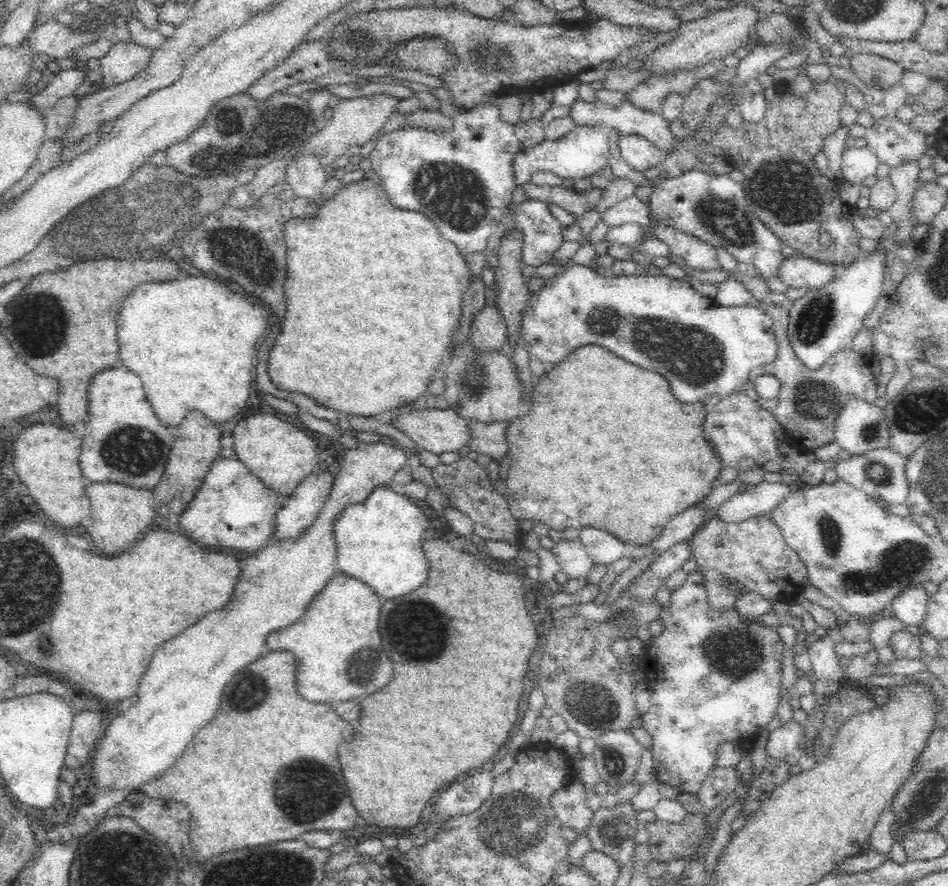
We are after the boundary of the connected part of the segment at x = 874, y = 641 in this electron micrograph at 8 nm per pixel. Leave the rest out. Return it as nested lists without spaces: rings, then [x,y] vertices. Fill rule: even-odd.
[[[888,610],[884,615],[868,623],[870,635],[868,640],[874,651],[878,653],[879,661],[882,663],[895,659],[893,650],[889,647],[890,636],[898,631],[906,630],[904,623],[898,619],[894,612]]]

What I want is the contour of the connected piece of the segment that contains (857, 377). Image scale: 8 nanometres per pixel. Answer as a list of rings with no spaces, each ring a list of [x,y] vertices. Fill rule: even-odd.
[[[731,276],[717,287],[718,294],[714,300],[719,306],[756,306],[767,311],[774,318],[779,347],[778,357],[773,365],[753,368],[748,373],[744,390],[752,400],[762,402],[762,406],[770,409],[776,419],[783,425],[783,428],[792,434],[792,438],[800,446],[812,450],[812,448],[824,446],[826,442],[835,440],[834,420],[836,420],[839,408],[850,395],[867,398],[868,401],[873,403],[877,399],[877,385],[870,371],[871,355],[859,354],[849,346],[828,358],[820,369],[809,369],[804,365],[804,362],[800,361],[789,340],[790,312],[786,307],[756,298],[740,281],[733,279]],[[766,373],[774,374],[781,384],[778,396],[771,399],[760,398],[754,389],[756,378]]]

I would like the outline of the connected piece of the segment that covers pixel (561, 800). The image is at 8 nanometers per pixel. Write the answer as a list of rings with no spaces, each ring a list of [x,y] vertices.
[[[576,778],[552,796],[551,806],[563,828],[573,828],[580,834],[588,832],[594,816],[586,802],[583,784]]]

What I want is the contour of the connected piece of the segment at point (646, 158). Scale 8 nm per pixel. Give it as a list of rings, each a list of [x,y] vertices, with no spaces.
[[[639,134],[621,135],[618,144],[622,158],[631,168],[641,173],[659,166],[664,158],[663,152],[657,146]]]

